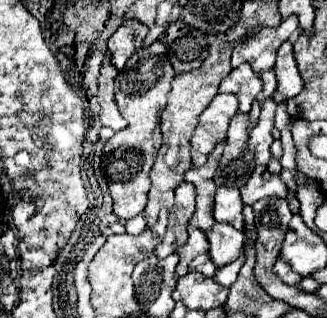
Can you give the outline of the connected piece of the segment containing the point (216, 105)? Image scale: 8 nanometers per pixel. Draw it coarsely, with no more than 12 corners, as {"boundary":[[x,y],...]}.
{"boundary":[[218,94],[192,136],[192,164],[206,164],[238,112],[234,94]]}

